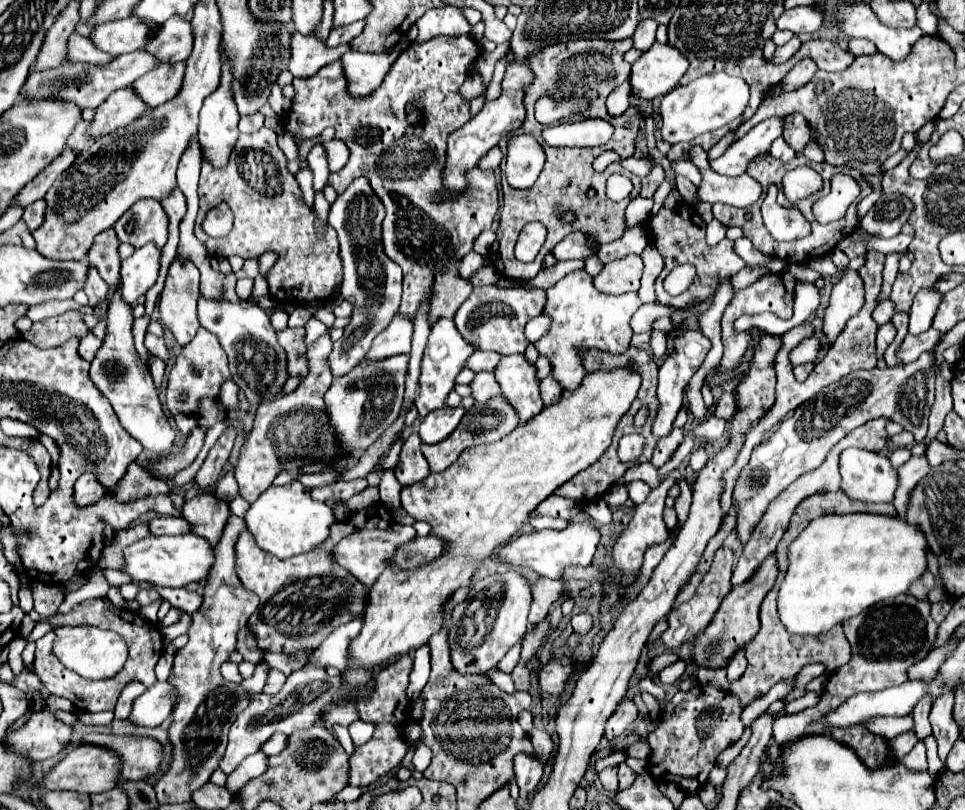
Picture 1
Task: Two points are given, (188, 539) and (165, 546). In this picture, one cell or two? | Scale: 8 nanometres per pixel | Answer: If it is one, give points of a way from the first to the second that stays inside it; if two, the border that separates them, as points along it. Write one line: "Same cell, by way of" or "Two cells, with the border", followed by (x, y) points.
Same cell, by way of (176, 543)

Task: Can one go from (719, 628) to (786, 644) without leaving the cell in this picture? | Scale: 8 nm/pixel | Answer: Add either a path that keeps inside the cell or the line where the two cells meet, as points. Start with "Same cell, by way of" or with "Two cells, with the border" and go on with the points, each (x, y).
Two cells, with the border (744, 650), (745, 646), (748, 646), (752, 639), (756, 638), (760, 630), (759, 612), (764, 597), (773, 587)

